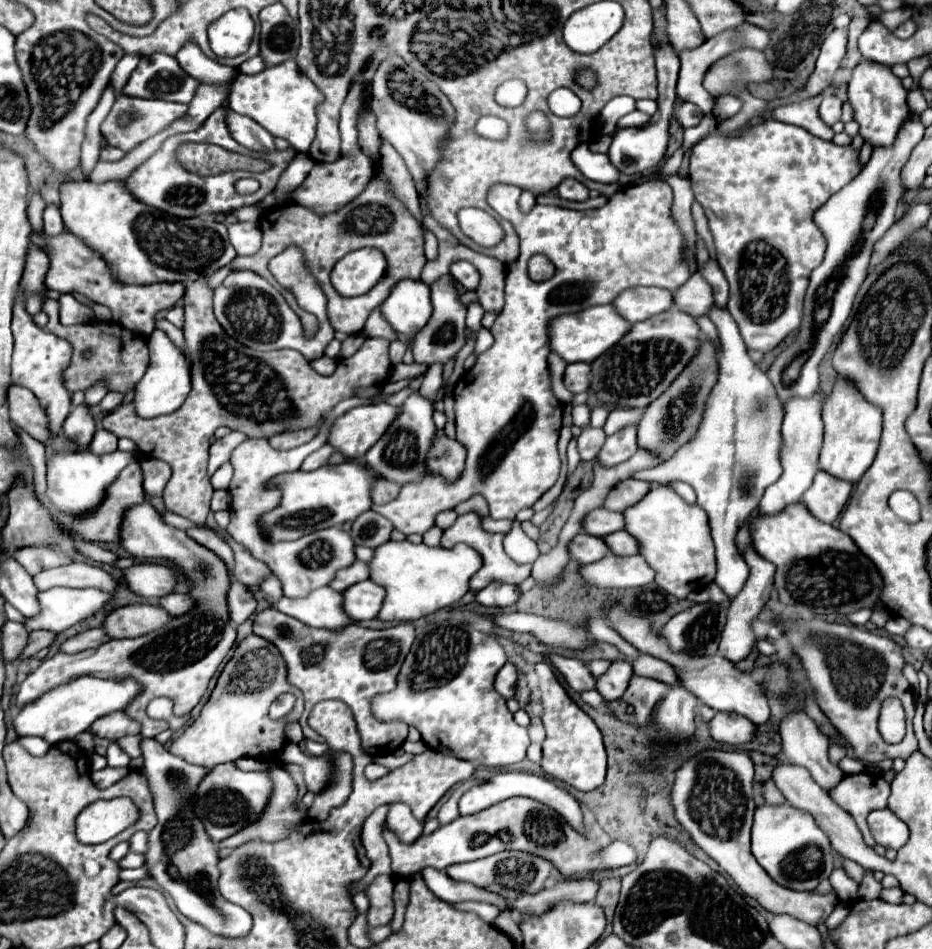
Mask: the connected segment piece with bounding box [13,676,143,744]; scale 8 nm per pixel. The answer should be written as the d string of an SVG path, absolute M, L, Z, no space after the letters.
M81 676L69 686L59 686L57 690L51 690L49 694L43 694L37 698L37 702L25 706L17 718L13 720L13 728L21 736L41 736L51 744L73 740L77 734L91 728L91 724L107 714L125 710L129 702L133 702L141 694L143 686L135 678L93 678L93 676Z

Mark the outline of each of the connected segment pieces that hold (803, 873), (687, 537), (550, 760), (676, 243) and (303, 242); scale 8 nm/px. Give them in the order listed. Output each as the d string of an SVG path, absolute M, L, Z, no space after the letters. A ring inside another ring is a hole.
M787 802L777 806L763 804L755 810L751 852L777 884L799 892L813 890L833 870L833 852L827 834L815 824L809 812L793 808Z
M669 484L653 488L637 506L625 510L627 532L641 544L641 554L655 570L655 582L677 598L687 598L701 584L715 578L715 546L707 512L697 504L687 504ZM707 580L707 582L701 582Z
M541 662L535 664L535 672L539 676L539 690L541 690L541 706L543 706L543 726L547 732L547 738L543 742L543 760L541 768L545 774L577 788L577 790L595 790L605 782L605 764L607 754L601 746L601 732L597 730L595 722L569 698L565 688L555 678L549 664Z
M643 182L639 186L629 186L625 190L619 190L615 196L609 198L609 202L603 206L603 208L597 208L597 210L567 210L567 208L559 208L559 206L541 206L541 204L535 204L533 210L529 212L521 212L519 210L519 196L521 196L521 190L517 186L511 186L511 184L501 184L501 186L493 186L493 190L489 190L489 206L493 208L501 218L505 220L511 220L519 238L521 238L521 254L519 258L507 266L505 270L505 308L503 312L497 316L493 328L491 328L491 334L495 336L495 344L477 356L477 362L475 366L463 374L463 378L457 382L455 390L453 390L453 396L455 396L455 416L457 416L457 440L465 446L467 450L467 464L465 464L465 470L461 472L461 478L457 478L455 482L445 482L445 478L441 474L427 474L421 482L413 482L413 484L405 484L399 492L399 496L395 500L391 500L389 504L383 504L383 506L377 506L373 504L373 510L377 510L381 516L389 518L391 524L401 530L403 534L423 534L427 532L431 526L435 526L435 516L437 512L441 510L451 510L455 508L459 502L465 502L469 500L473 494L483 494L485 500L489 502L489 512L491 512L491 518L509 518L513 520L517 516L519 510L523 508L531 508L537 498L541 498L541 494L545 490L549 490L549 486L555 484L557 476L559 476L559 454L557 454L557 440L559 440L559 430L561 430L561 412L563 412L563 404L555 398L553 390L551 390L551 374L549 374L549 368L547 368L547 356L551 352L549 348L549 324L553 318L561 316L561 314L571 314L571 312L579 312L579 310L585 310L589 306L597 306L597 304L611 304L623 290L627 288L635 288L635 286L659 286L659 288L667 288L667 290L677 290L683 282L689 280L689 266L687 266L687 248L685 248L685 240L683 240L683 234L677 226L677 222L673 220L671 216L671 204L673 204L673 192L671 192L671 186L667 182ZM533 254L545 254L553 264L555 264L555 274L549 278L549 280L543 280L543 282L533 282L529 276L527 276L527 260L533 256Z
M373 178L367 184L367 188L361 196L357 196L351 204L347 204L345 208L341 208L333 214L319 216L319 214L313 214L305 206L287 204L287 206L265 210L259 218L259 226L263 230L261 250L253 256L237 256L231 262L233 270L253 270L253 272L261 274L267 282L271 282L277 290L281 290L285 300L295 310L293 294L289 294L283 286L277 286L277 282L273 282L273 274L267 270L267 264L269 264L269 258L273 258L277 252L285 250L285 246L289 246L289 244L301 246L303 254L305 254L305 260L307 260L307 266L313 270L313 274L319 280L323 292L327 294L327 310L329 310L331 326L339 332L345 332L345 334L361 332L369 312L389 296L391 288L403 278L419 280L419 274L425 266L425 254L423 254L423 244L425 244L423 234L425 234L425 230L413 218L413 214L405 208L405 204L393 194L391 186L387 184L387 178ZM359 248L377 248L377 250L383 252L383 256L387 260L385 276L363 296L353 296L353 298L329 296L329 274L331 274L333 266L345 254L349 254L353 250L359 250Z

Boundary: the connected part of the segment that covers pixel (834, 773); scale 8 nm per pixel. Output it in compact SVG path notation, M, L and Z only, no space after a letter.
M803 710L789 712L787 716L783 716L781 724L779 724L779 734L781 734L781 740L783 740L785 762L807 768L823 790L829 790L829 786L837 786L837 782L843 778L843 772L839 770L839 766L829 762L827 736L817 728L817 724Z

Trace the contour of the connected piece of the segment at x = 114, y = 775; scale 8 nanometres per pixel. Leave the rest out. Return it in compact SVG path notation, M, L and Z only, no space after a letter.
M103 768L103 770L97 770L97 772L91 772L91 780L97 788L101 786L111 786L115 784L117 780L121 780L125 774L129 772L129 768Z

